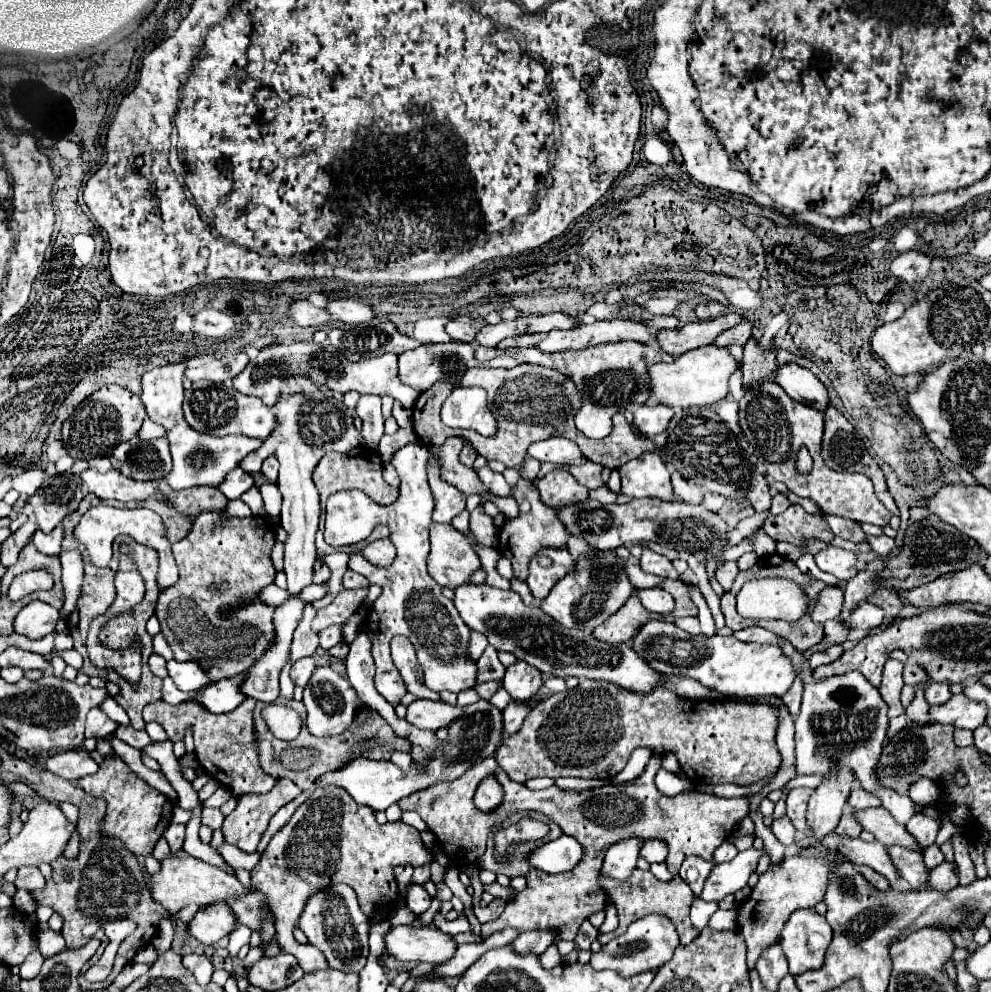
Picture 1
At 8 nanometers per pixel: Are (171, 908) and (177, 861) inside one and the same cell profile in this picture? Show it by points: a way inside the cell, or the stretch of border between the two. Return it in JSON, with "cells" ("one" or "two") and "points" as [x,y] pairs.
{"cells":"one","points":[[177,885]]}

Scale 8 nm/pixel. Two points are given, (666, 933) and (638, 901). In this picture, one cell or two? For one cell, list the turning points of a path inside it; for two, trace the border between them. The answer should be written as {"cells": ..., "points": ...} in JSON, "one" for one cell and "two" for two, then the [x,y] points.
{"cells":"two","points":[[616,936],[621,936],[626,932],[630,924],[633,924],[640,918],[644,918],[644,916],[661,914],[667,916],[676,927],[682,946]]}

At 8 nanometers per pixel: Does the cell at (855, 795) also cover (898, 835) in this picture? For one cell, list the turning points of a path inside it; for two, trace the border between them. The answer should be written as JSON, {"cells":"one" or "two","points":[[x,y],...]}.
{"cells":"two","points":[[851,810],[863,810],[866,808],[878,807],[882,805]]}

